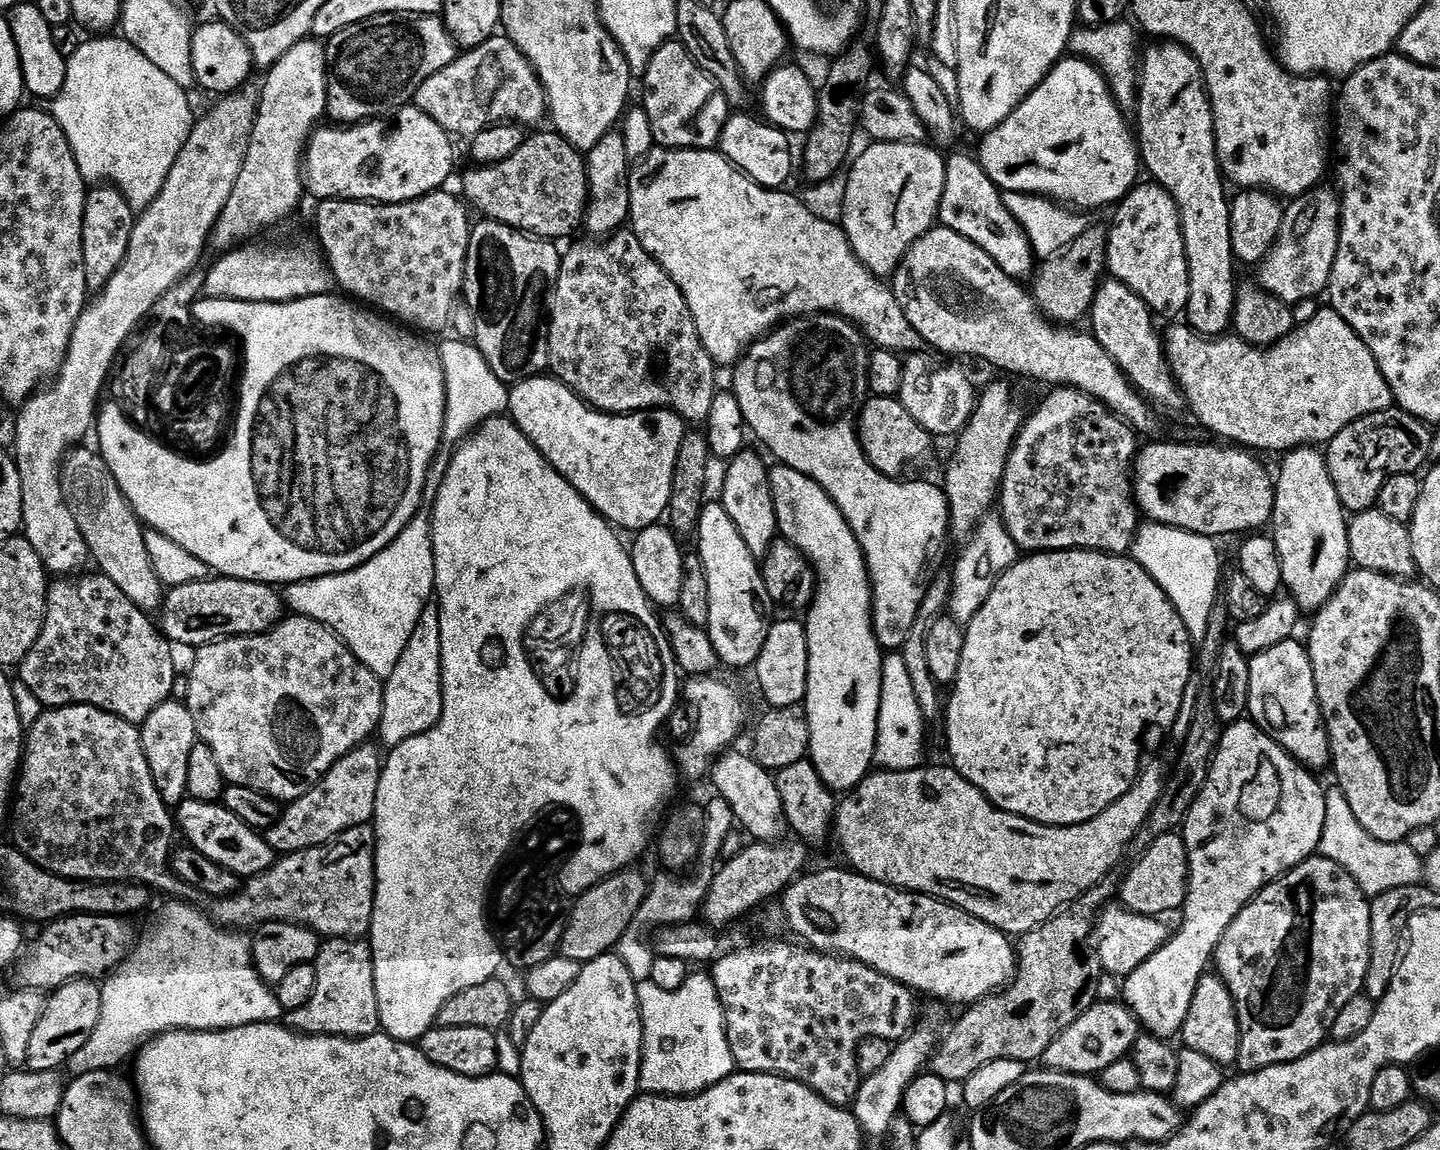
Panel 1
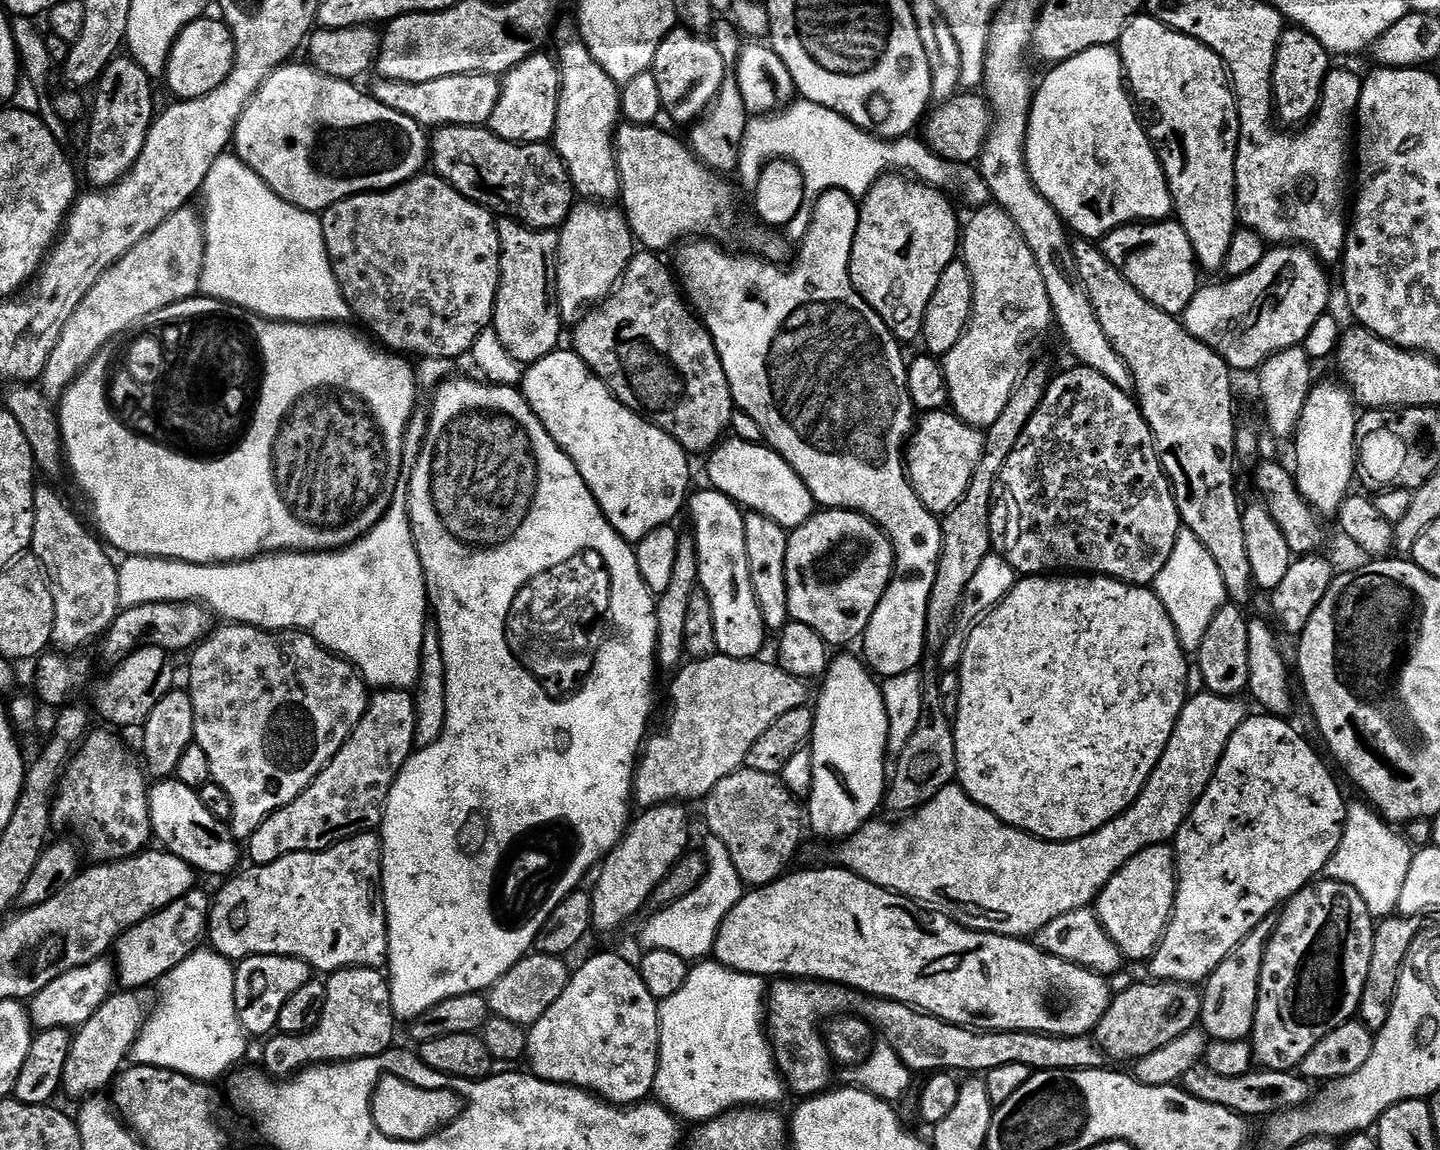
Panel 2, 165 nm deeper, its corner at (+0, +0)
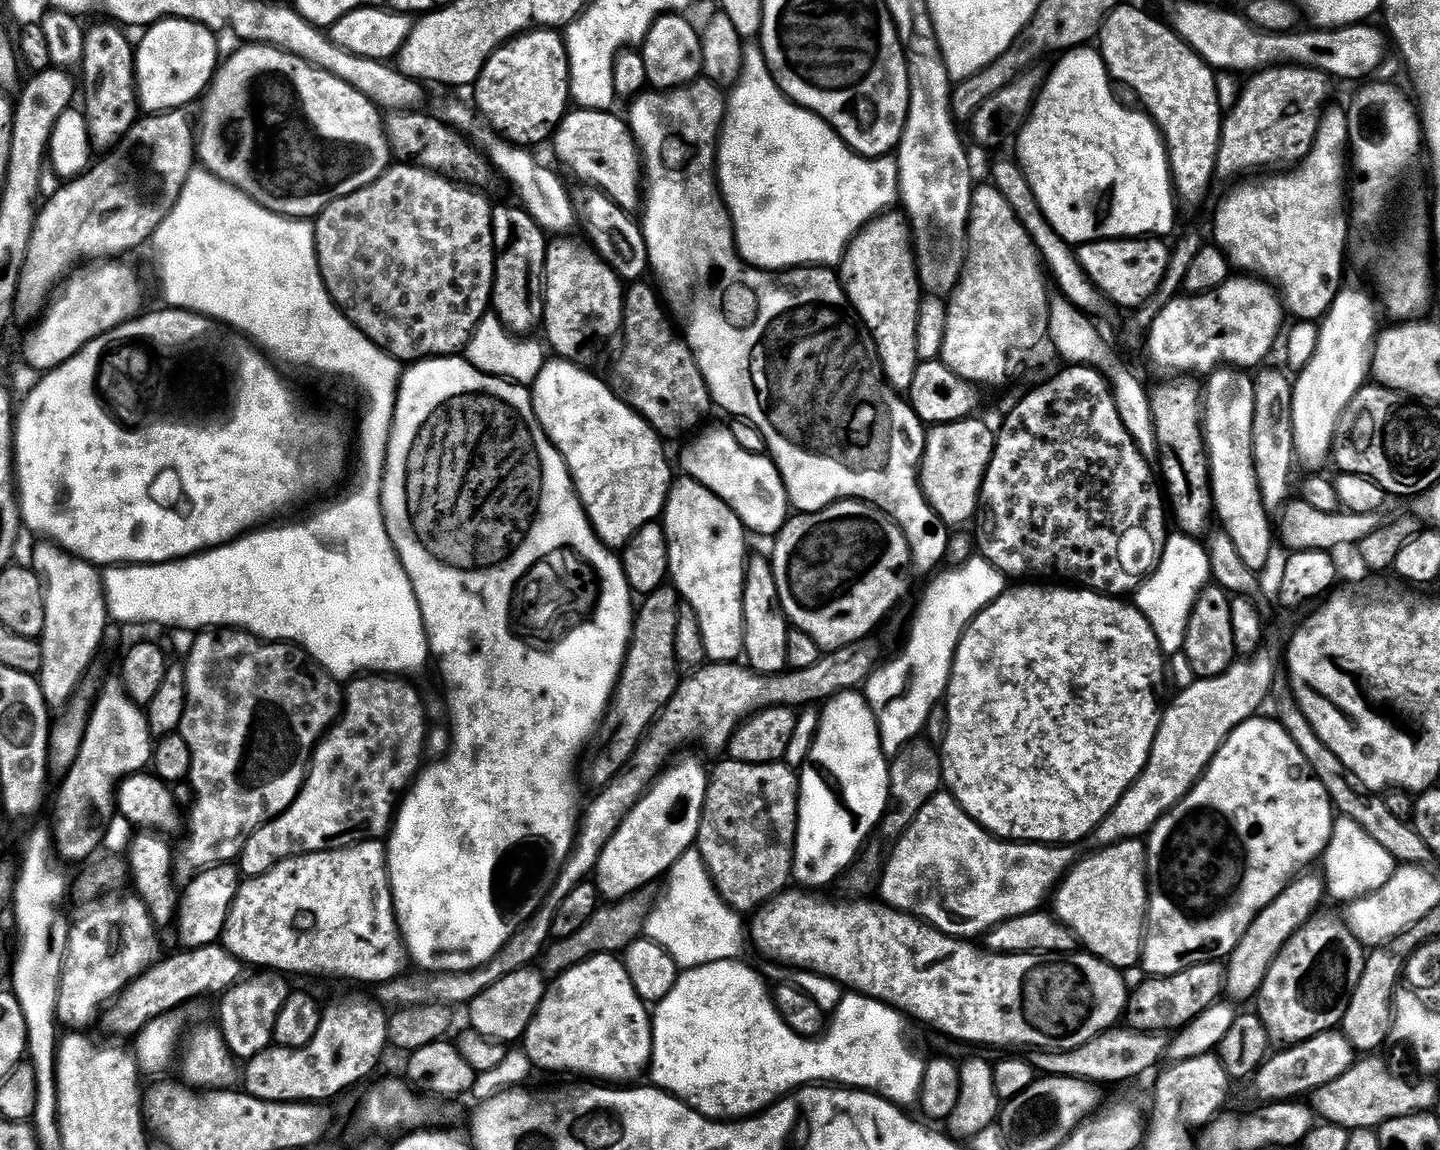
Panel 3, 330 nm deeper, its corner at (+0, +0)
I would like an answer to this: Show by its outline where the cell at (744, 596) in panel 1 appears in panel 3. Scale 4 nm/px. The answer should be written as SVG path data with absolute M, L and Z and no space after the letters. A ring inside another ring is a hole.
M680 478L672 485L672 491L668 493L668 501L664 504L662 513L662 523L664 533L668 536L668 571L670 573L671 583L677 592L680 593L683 603L688 604L696 611L696 620L700 623L700 636L704 639L704 652L708 655L707 659L712 662L736 662L745 655L744 650L744 586L749 579L748 576L748 539L750 533L744 527L738 513L722 498L710 491L706 486L702 486L698 481L691 478Z

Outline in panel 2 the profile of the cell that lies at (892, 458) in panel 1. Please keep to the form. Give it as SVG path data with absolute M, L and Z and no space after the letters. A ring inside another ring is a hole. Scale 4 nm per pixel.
M928 410L915 425L906 452L906 475L912 489L932 512L947 514L964 496L984 452L985 433L962 422L951 411Z

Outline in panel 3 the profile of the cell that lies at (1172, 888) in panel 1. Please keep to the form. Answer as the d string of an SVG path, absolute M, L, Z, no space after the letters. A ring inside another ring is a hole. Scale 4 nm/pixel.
M1143 839L1121 840L1109 843L1109 848L1093 856L1077 859L1068 869L1067 876L1060 881L1054 892L1054 915L1076 936L1077 941L1099 960L1106 961L1113 968L1129 970L1144 958L1144 942L1148 922L1148 901L1150 899L1150 873L1148 871L1148 850Z

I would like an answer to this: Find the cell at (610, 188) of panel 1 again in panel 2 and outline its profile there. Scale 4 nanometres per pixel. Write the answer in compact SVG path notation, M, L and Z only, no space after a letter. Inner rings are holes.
M576 202L572 213L564 220L559 229L560 248L556 251L556 302L560 305L560 314L565 321L577 319L589 306L598 304L612 289L620 283L628 261L634 255L634 237L628 227L628 218L619 207L609 206L604 202Z

